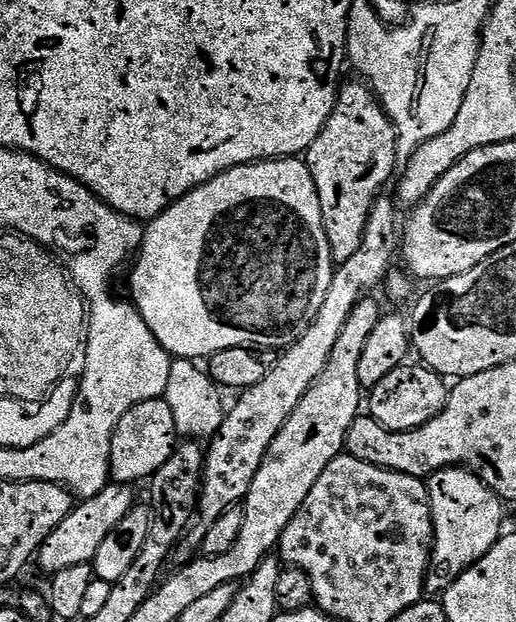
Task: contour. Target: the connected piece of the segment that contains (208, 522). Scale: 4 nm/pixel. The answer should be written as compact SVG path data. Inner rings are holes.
M380 198L372 206L372 210L368 214L368 226L364 226L364 238L360 238L360 246L356 249L356 254L352 254L352 258L348 258L348 262L335 267L332 286L328 286L328 295L324 297L324 302L320 305L320 314L316 314L316 318L312 318L312 326L308 326L308 330L304 330L304 334L300 334L297 342L279 355L282 357L275 364L271 363L267 367L264 378L260 378L260 382L256 382L256 386L245 389L239 395L242 397L234 405L232 403L229 405L223 418L223 424L218 432L209 438L206 448L206 464L202 467L202 490L198 494L196 522L191 523L189 532L186 533L177 549L176 556L179 556L179 561L189 561L192 554L201 549L204 534L214 525L216 518L220 518L220 514L239 507L245 501L248 490L256 478L256 470L260 470L260 466L264 462L264 454L268 450L268 446L272 446L272 438L276 438L276 434L280 434L280 430L284 426L284 422L288 422L292 410L296 410L296 406L300 406L300 398L304 398L304 394L308 394L312 382L316 382L316 378L320 378L320 374L328 362L328 354L332 354L332 346L336 344L340 330L344 330L344 322L348 322L348 314L352 314L354 307L369 293L366 292L369 288L374 288L377 284L379 287L390 275L392 271L390 262L396 258L396 243L400 238L400 216L398 220L399 205L393 199L391 199L392 201L386 199Z

